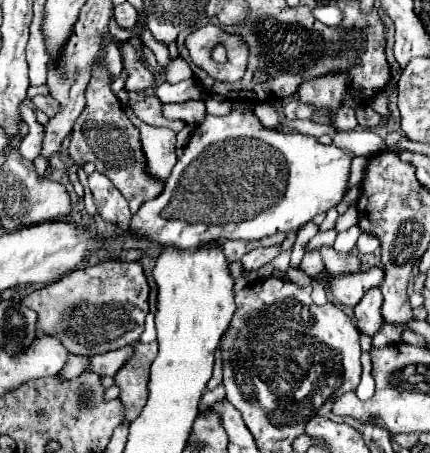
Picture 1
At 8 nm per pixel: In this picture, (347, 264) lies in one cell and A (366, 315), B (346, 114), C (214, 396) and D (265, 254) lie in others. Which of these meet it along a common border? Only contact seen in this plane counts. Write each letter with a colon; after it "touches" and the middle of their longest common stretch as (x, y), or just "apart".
A: apart
B: apart
C: apart
D: apart

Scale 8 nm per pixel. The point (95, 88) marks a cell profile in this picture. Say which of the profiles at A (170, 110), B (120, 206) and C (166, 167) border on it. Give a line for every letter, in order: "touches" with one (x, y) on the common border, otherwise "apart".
A: apart
B: touches (117, 188)
C: touches (141, 147)

